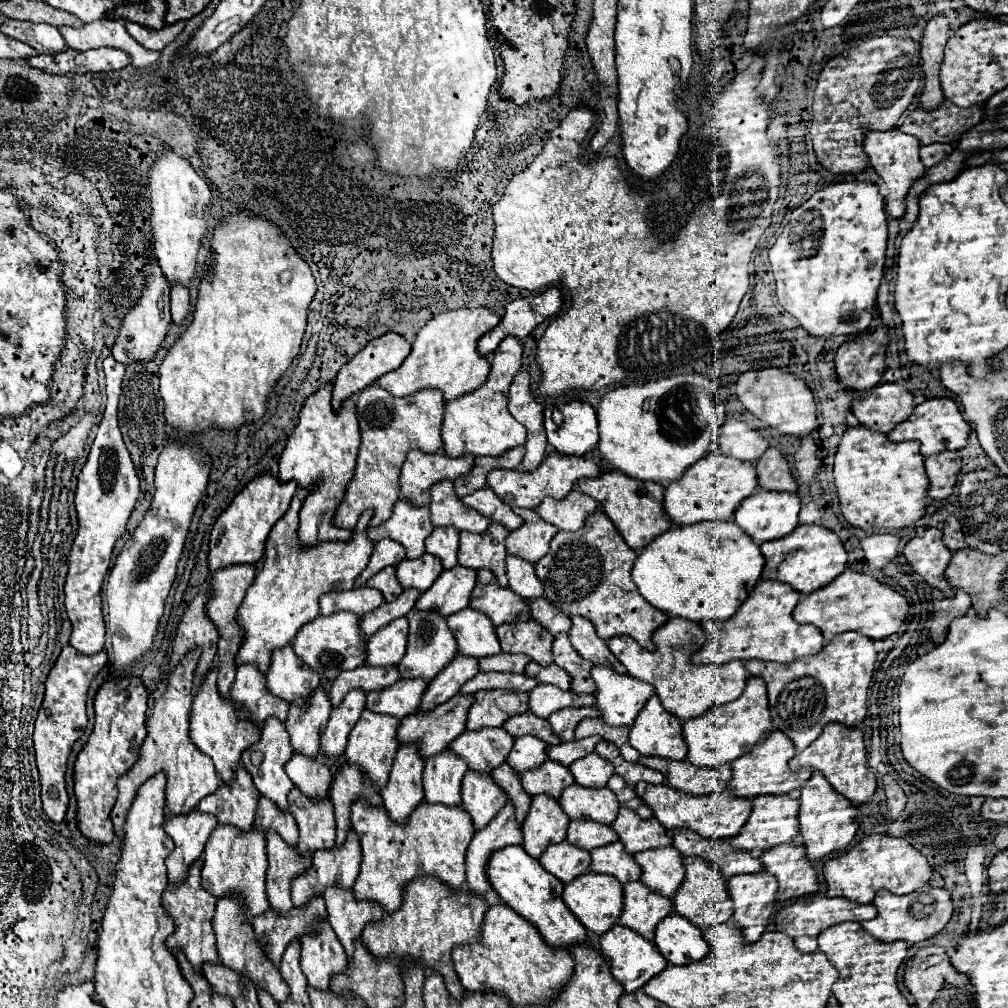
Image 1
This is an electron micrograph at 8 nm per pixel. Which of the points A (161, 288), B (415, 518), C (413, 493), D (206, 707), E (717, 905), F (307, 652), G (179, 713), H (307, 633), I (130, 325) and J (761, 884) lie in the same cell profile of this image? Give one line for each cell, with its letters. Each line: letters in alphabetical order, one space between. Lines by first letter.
A I
B
C
D
E
F H
G
J

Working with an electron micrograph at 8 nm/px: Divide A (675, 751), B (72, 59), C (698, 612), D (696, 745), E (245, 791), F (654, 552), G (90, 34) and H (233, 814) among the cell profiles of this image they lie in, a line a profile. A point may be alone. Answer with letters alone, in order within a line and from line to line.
A
B
C F
D
E H
G

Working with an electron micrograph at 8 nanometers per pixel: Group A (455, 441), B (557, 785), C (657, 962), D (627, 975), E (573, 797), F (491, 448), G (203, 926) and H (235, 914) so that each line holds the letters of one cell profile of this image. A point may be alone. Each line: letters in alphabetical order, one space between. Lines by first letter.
A F
B
C D
E
G
H

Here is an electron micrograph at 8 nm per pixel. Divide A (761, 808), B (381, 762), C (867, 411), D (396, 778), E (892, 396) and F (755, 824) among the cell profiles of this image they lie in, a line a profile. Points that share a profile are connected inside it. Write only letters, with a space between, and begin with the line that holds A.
A F
B
C E
D

